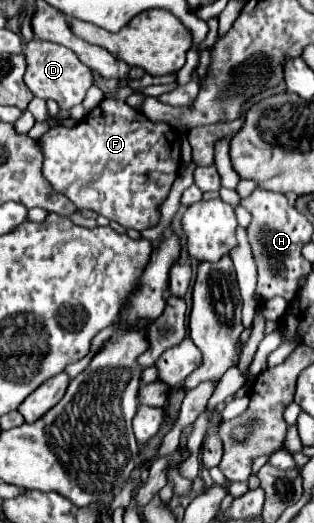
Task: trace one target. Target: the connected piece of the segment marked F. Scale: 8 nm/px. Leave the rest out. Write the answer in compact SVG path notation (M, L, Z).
M102 100L76 128L58 126L40 138L44 154L44 178L52 182L56 192L62 192L78 208L94 210L124 228L146 230L158 224L160 204L166 200L180 166L180 136L162 122L148 120L142 112L130 108L122 100Z

